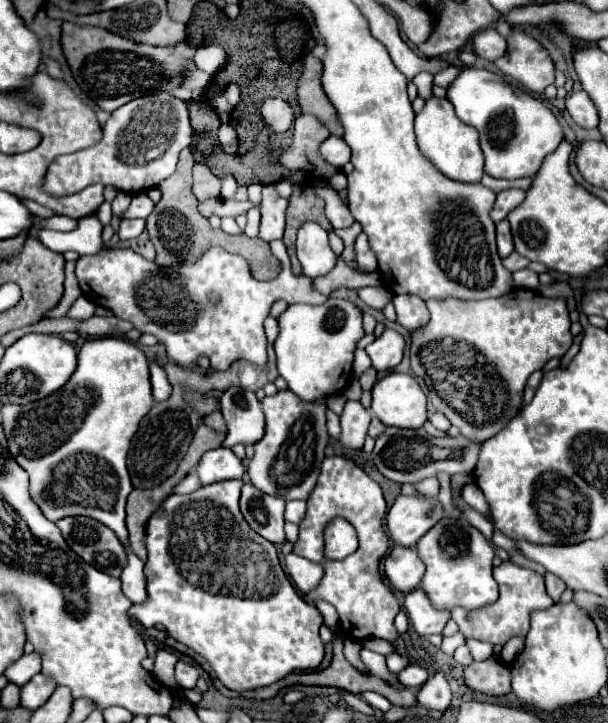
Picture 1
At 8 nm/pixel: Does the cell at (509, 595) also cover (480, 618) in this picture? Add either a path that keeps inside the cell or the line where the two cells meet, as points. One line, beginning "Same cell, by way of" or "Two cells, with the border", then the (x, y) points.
Same cell, by way of (492, 609)

